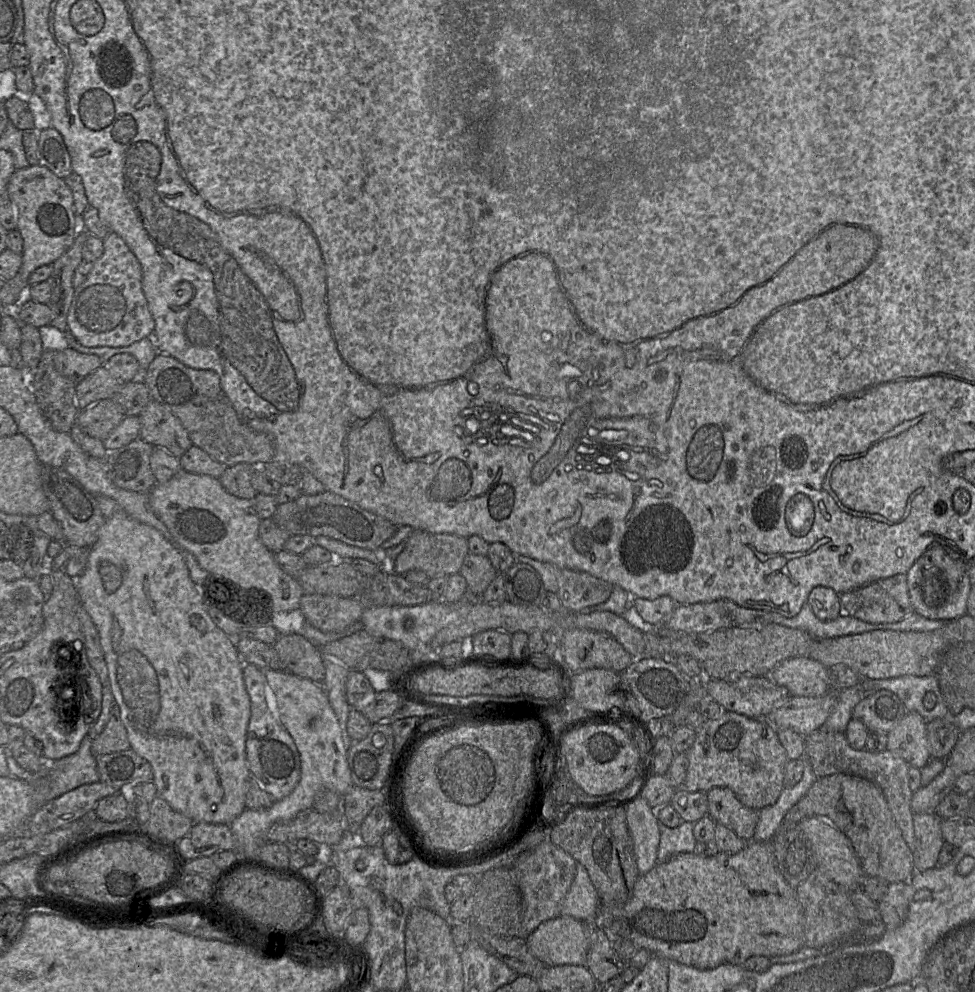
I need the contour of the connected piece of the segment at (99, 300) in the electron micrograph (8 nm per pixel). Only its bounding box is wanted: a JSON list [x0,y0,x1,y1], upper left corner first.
[67,232,155,347]

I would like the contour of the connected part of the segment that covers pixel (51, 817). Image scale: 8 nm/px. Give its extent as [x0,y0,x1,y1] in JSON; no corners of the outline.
[27,781,120,835]

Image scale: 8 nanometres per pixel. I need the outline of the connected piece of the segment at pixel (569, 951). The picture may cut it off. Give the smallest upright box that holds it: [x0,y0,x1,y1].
[526,916,588,966]

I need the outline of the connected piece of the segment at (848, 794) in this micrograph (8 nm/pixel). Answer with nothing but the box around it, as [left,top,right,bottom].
[781,774,914,883]

